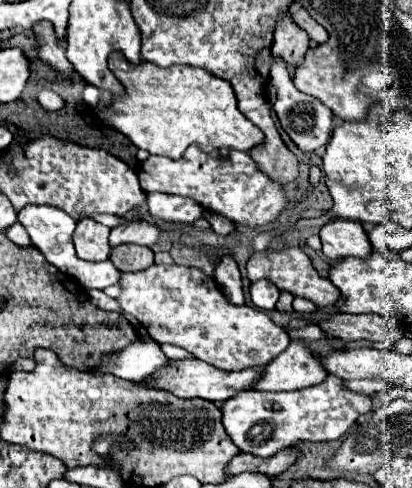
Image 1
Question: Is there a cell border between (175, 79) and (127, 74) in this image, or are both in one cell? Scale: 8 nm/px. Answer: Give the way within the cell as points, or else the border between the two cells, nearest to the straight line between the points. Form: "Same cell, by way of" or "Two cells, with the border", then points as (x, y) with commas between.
Same cell, by way of (156, 92)

